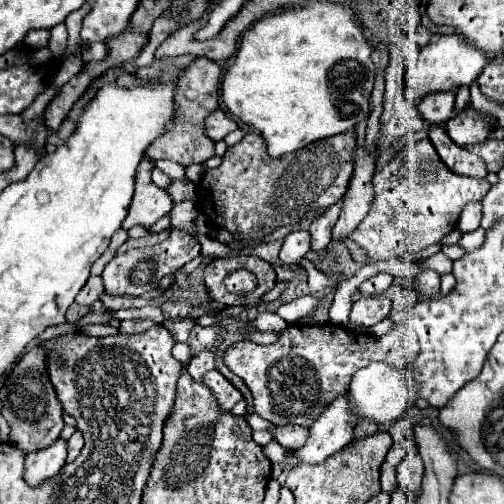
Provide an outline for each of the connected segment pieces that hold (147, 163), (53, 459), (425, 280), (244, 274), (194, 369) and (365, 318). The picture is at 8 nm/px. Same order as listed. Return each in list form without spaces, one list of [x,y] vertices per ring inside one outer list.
[[[143,160],[135,172],[135,194],[131,200],[131,208],[127,218],[123,220],[123,228],[129,230],[137,224],[143,228],[151,228],[161,216],[171,210],[171,196],[151,182],[151,160]]]
[[[57,440],[49,448],[31,452],[29,456],[25,456],[25,464],[23,464],[25,484],[31,488],[43,484],[45,480],[55,476],[63,468],[65,458],[67,458],[67,442],[65,440]]]
[[[425,270],[417,276],[415,280],[415,288],[417,288],[417,296],[419,300],[427,300],[427,298],[435,298],[439,294],[439,274],[435,270]]]
[[[235,270],[229,276],[225,276],[225,288],[233,294],[247,294],[251,292],[257,284],[255,284],[255,276],[247,270]]]
[[[203,350],[203,352],[199,352],[197,356],[193,356],[193,358],[189,360],[189,364],[187,364],[187,372],[191,374],[193,380],[199,382],[201,376],[203,376],[205,372],[213,370],[213,366],[215,366],[215,354]]]
[[[363,296],[361,300],[353,302],[349,322],[355,326],[371,328],[373,324],[387,318],[389,310],[391,310],[391,300],[387,300],[385,296]]]

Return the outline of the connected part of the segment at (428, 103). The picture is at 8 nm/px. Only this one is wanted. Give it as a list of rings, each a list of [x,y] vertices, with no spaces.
[[[451,92],[429,94],[417,106],[421,118],[431,126],[441,126],[447,120],[451,120],[451,116],[455,116],[453,108],[455,108],[455,94]]]

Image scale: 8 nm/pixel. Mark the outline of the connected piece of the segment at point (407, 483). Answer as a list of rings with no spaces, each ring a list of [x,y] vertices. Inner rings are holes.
[[[409,452],[397,470],[397,482],[401,488],[415,490],[421,486],[421,480],[423,480],[423,462],[417,452]]]

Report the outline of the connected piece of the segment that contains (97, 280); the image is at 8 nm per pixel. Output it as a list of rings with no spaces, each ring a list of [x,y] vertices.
[[[91,276],[87,280],[87,284],[81,288],[79,296],[75,298],[77,304],[87,304],[91,306],[99,296],[103,294],[103,282],[101,282],[101,276]]]

